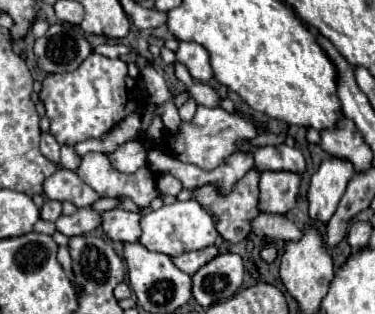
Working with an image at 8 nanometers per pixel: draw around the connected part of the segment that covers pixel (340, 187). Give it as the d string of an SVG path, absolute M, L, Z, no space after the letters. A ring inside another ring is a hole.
M328 157L320 163L308 187L308 203L310 203L312 221L326 223L334 215L338 201L344 195L352 175L354 175L354 165L348 159Z

